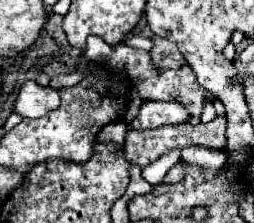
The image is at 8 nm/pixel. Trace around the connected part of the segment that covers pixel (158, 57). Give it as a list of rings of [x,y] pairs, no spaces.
[[[154,36],[154,48],[150,50],[152,54],[152,60],[154,64],[160,68],[160,70],[166,70],[166,68],[180,68],[186,64],[184,56],[178,52],[176,44],[172,44],[170,40],[166,38],[160,38],[160,36]]]

